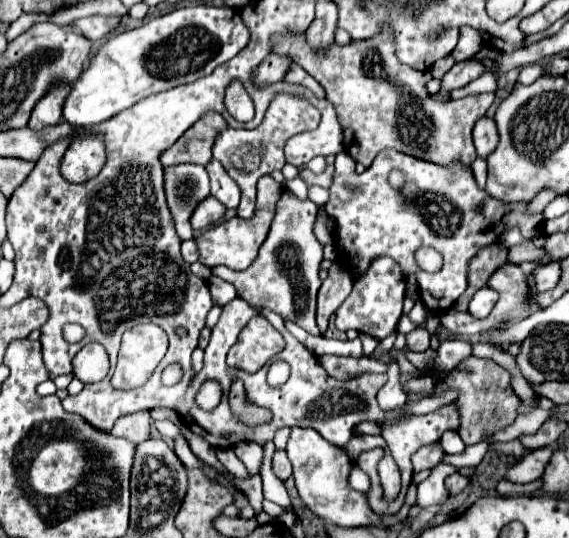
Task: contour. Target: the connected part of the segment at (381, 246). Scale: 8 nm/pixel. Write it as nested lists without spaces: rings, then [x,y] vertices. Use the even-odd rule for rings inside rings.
[[[386,149],[378,153],[374,163],[362,175],[354,173],[354,161],[344,151],[336,155],[334,165],[336,171],[334,183],[330,187],[330,201],[326,205],[326,213],[336,221],[336,247],[340,249],[340,259],[344,259],[344,263],[350,265],[354,277],[362,273],[374,257],[388,255],[396,259],[396,263],[402,267],[406,275],[416,273],[420,297],[424,299],[424,305],[434,313],[448,311],[456,303],[456,299],[466,291],[470,259],[480,249],[498,243],[500,237],[510,229],[520,229],[524,237],[534,237],[540,233],[544,221],[542,213],[528,211],[530,201],[502,203],[486,191],[480,191],[476,187],[472,167],[460,165],[460,161],[456,161],[452,169],[432,161],[404,155],[396,149]],[[396,167],[402,169],[408,177],[408,183],[402,193],[396,193],[388,185],[388,173]],[[478,203],[484,207],[482,213],[474,211]],[[446,205],[450,205],[454,213],[458,213],[458,227],[450,231],[450,235],[446,235]],[[420,247],[432,247],[442,255],[444,265],[438,273],[428,273],[418,267],[416,251]]]

